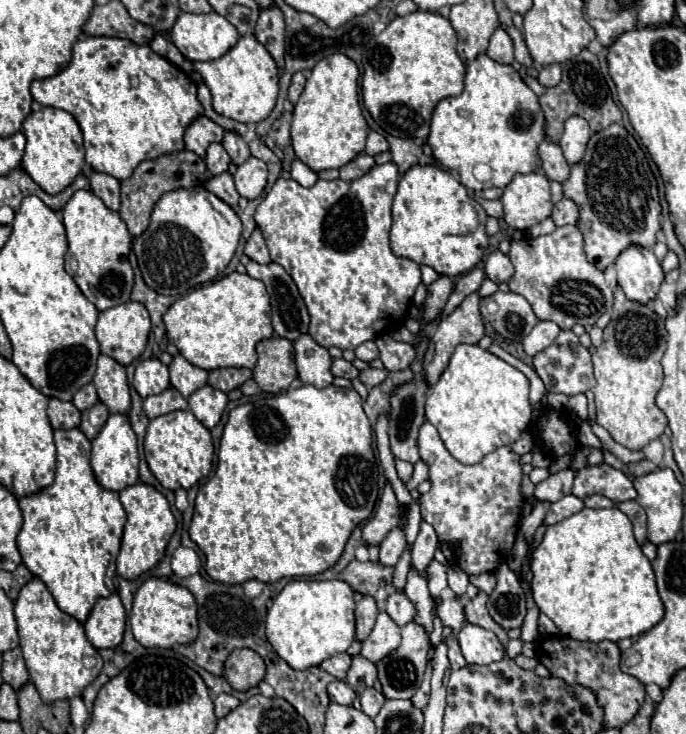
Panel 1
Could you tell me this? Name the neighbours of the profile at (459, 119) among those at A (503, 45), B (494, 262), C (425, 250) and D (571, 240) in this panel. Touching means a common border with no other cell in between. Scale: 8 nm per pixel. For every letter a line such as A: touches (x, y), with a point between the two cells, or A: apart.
A: touches (496, 60)
B: apart
C: touches (457, 178)
D: apart

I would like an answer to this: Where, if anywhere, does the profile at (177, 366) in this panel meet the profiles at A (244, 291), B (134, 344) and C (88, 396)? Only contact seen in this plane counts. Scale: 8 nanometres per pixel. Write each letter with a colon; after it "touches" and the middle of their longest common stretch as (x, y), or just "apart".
A: touches (191, 362)
B: apart
C: apart

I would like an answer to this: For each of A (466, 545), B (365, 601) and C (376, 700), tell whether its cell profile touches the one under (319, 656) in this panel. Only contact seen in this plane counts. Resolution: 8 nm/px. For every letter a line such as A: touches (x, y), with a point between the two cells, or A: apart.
A: apart
B: touches (355, 616)
C: apart

